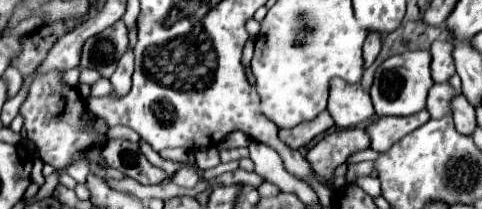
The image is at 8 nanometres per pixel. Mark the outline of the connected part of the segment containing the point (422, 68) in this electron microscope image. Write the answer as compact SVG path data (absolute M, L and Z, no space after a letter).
M428 50L404 52L404 54L396 54L388 58L386 62L378 66L374 84L370 88L376 116L410 116L410 114L424 110L430 86L432 86L432 76L430 76L430 52Z

